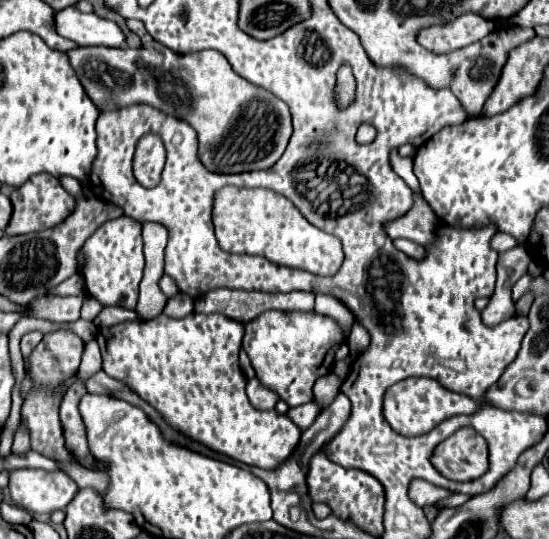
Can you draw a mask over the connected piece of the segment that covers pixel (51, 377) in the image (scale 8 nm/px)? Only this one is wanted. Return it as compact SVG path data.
M55 330L43 334L43 340L39 346L33 350L29 364L33 372L33 380L37 380L37 388L33 390L33 396L23 402L21 408L21 420L25 420L25 426L31 432L31 448L43 456L49 456L51 460L65 460L65 462L75 462L69 450L65 448L63 440L63 428L59 422L59 404L61 396L57 396L57 388L77 372L79 362L83 354L83 340L71 332L71 330Z

